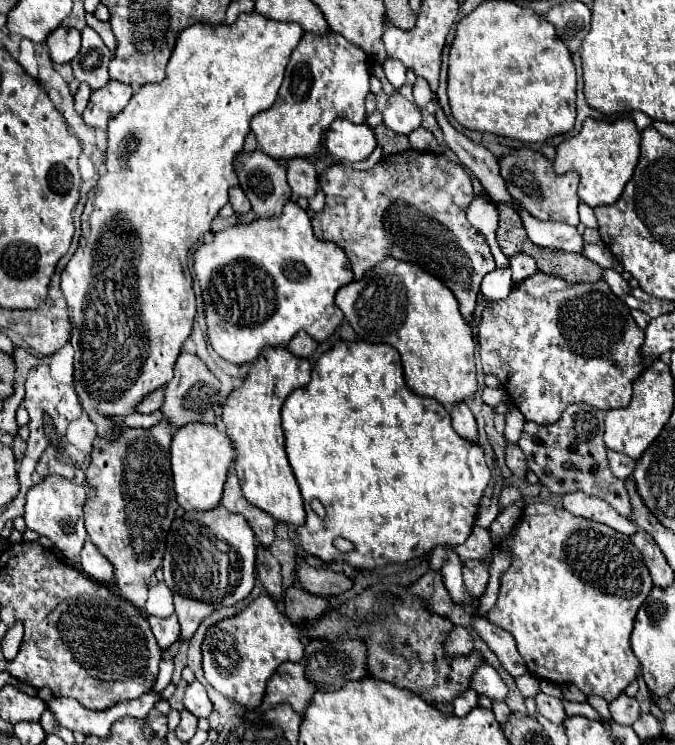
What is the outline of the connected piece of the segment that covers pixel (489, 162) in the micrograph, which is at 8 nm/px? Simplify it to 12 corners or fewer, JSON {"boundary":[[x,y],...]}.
{"boundary":[[441,106],[435,118],[447,146],[479,178],[495,204],[511,206],[497,158],[449,124]]}

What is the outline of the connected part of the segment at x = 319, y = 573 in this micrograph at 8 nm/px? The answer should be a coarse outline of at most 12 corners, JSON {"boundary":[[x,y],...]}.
{"boundary":[[297,566],[303,588],[315,596],[339,596],[353,580],[331,568]]}

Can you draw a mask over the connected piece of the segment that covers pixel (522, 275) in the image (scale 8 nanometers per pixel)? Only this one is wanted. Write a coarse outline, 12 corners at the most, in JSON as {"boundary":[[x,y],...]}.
{"boundary":[[527,254],[511,256],[513,288],[537,272]]}

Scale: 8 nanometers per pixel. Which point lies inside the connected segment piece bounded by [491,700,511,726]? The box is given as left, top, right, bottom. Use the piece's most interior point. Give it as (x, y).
(499, 708)

